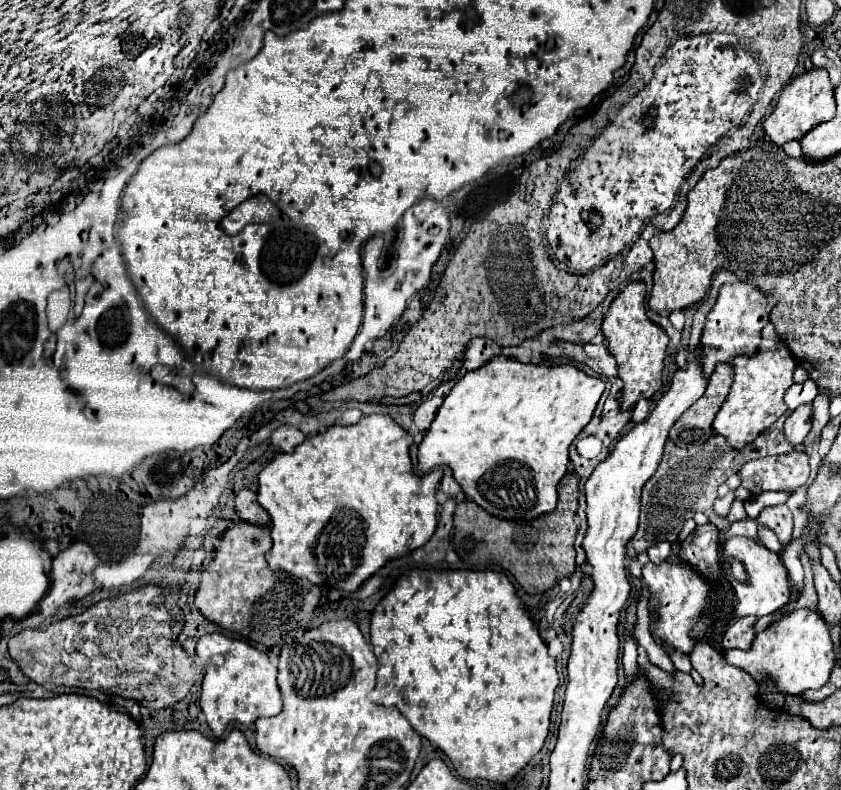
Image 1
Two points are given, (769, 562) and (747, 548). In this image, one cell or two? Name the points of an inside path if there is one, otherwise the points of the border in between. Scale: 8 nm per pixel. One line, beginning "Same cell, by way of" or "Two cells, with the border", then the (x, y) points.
Same cell, by way of (759, 563)

